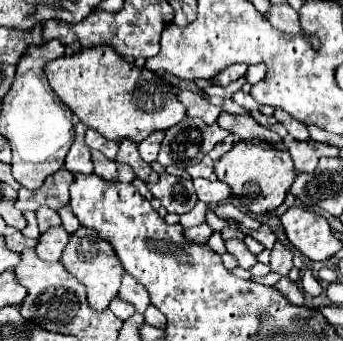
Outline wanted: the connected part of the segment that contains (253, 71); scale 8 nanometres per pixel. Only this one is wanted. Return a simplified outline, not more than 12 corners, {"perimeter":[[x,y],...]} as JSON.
{"perimeter":[[264,64],[249,66],[247,82],[255,85],[265,77]]}

